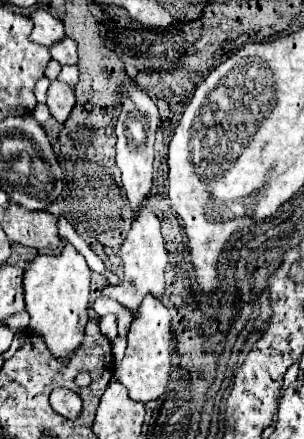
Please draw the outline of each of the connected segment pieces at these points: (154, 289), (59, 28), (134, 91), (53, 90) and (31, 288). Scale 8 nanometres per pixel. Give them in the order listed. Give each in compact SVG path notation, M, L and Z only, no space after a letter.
M142 208L134 222L132 228L120 248L120 258L124 262L124 280L116 286L110 286L104 290L104 294L108 298L118 300L124 308L128 308L132 312L132 316L138 316L138 308L144 300L144 296L156 296L162 298L166 284L164 284L164 268L166 268L166 250L164 250L164 242L162 242L162 234L160 234L160 220L148 210Z
M46 6L36 8L30 14L30 18L34 20L34 30L30 34L32 42L50 48L52 44L58 44L58 40L62 40L66 36L62 22L56 20L56 18L52 18L52 14L46 10Z
M130 84L124 92L124 106L120 110L118 122L116 122L116 164L122 172L122 184L126 190L126 196L130 200L130 208L136 214L144 202L150 196L152 190L152 160L154 160L154 132L158 128L158 108L148 98L148 94L136 86Z
M54 80L50 84L50 90L48 90L48 108L50 108L50 114L60 122L64 124L76 104L76 96L74 96L74 90L58 80Z
M62 240L64 250L60 256L38 256L30 262L24 274L24 300L30 314L28 332L44 338L48 350L62 362L74 356L84 338L90 308L90 268L82 254L74 250L68 240Z

